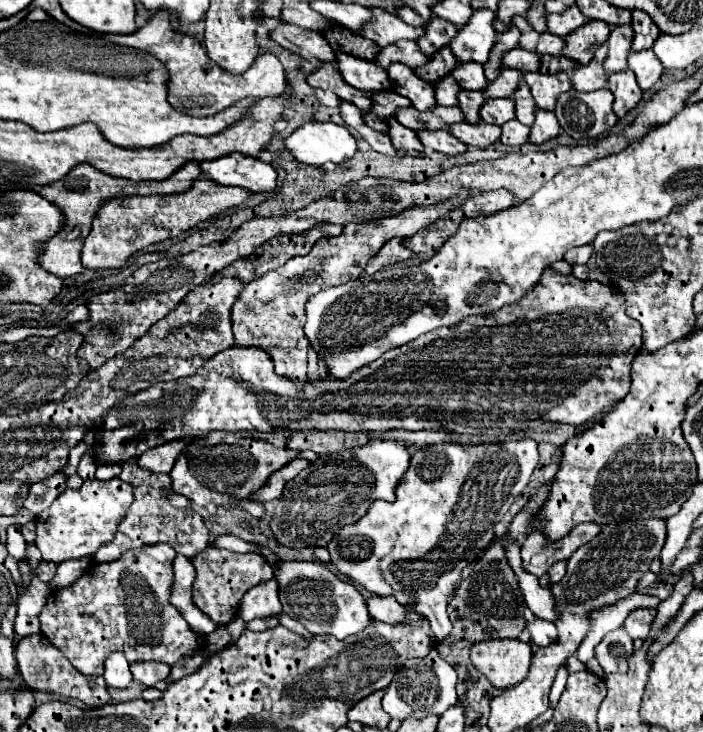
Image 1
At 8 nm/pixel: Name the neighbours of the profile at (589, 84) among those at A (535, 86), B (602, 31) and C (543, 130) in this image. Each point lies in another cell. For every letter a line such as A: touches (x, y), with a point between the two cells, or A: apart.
A: touches (570, 80)
B: touches (593, 55)
C: apart

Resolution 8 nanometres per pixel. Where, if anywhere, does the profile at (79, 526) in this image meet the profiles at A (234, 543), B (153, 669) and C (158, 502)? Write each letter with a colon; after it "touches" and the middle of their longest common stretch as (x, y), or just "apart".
A: apart
B: apart
C: touches (123, 515)

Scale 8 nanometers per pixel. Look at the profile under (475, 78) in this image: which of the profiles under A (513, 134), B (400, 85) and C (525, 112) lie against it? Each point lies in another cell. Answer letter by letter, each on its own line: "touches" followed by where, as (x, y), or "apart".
A: apart
B: apart
C: apart

